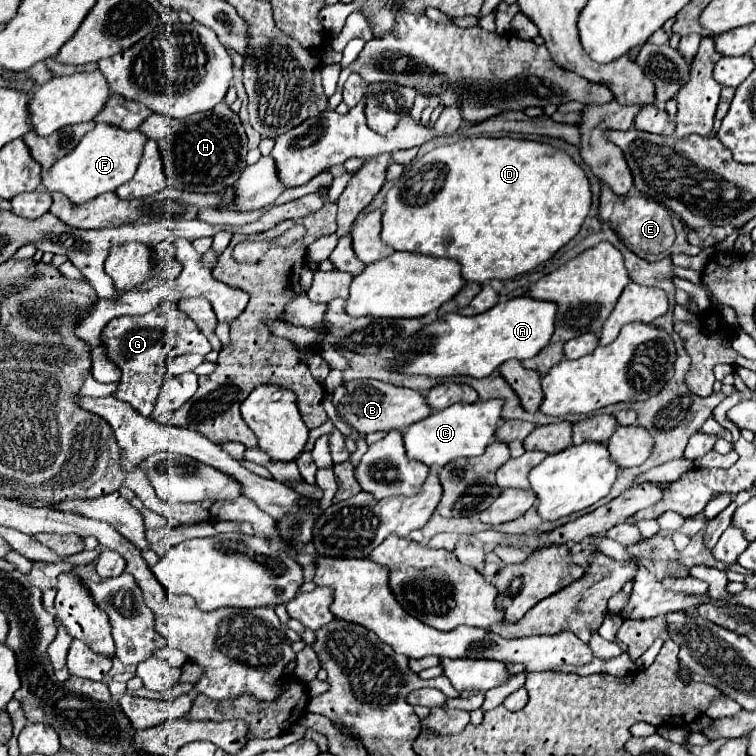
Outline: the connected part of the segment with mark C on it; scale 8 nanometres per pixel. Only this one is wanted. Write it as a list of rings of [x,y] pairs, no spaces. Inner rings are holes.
[[[489,399],[475,403],[455,403],[443,411],[431,413],[427,419],[421,419],[403,431],[403,443],[411,459],[423,461],[425,465],[447,465],[459,457],[483,455],[489,441],[495,437],[495,431],[501,423],[505,399]]]

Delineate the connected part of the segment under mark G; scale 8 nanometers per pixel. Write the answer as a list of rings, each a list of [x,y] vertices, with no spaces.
[[[165,301],[155,311],[145,315],[125,315],[111,319],[109,325],[103,329],[103,343],[111,361],[123,371],[121,385],[117,389],[117,397],[133,405],[141,415],[149,417],[157,395],[165,383],[169,371],[169,359],[177,355],[171,339],[187,339],[187,353],[201,353],[207,355],[211,351],[209,341],[201,335],[195,321],[187,317],[187,313],[179,311],[177,303]]]

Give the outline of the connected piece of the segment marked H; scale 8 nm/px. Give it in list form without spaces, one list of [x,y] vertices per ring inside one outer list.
[[[219,103],[211,111],[201,111],[185,119],[171,119],[153,113],[139,127],[149,139],[157,139],[165,163],[165,173],[175,189],[195,193],[215,193],[233,185],[247,167],[247,135],[237,113],[227,103]]]

